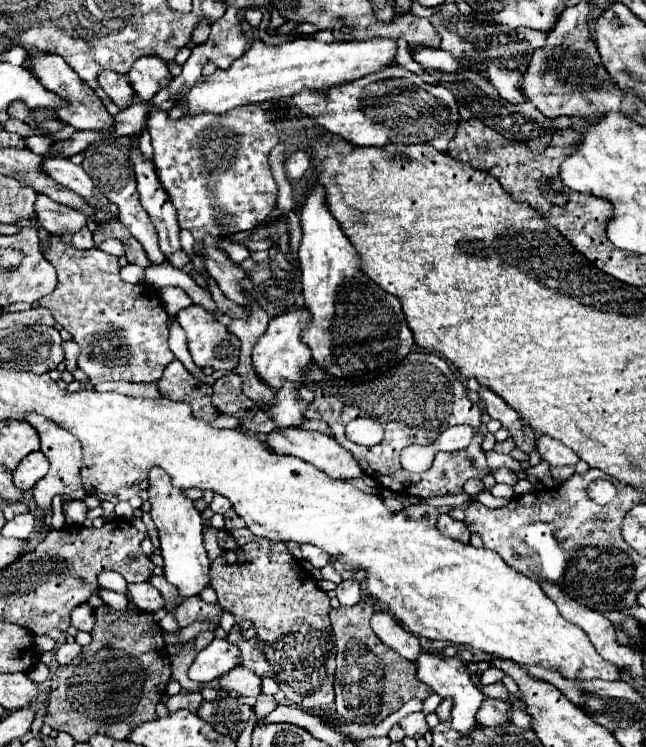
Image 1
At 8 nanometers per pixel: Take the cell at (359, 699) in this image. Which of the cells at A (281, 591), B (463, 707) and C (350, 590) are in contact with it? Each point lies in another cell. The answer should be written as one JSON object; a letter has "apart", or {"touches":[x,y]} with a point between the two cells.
{"A":{"touches":[335,656]},"B":{"touches":[419,678]},"C":{"touches":[350,605]}}

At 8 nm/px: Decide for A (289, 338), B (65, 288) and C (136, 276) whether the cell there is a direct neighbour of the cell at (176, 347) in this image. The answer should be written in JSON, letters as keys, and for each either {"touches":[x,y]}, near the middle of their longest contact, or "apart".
{"A":"apart","B":{"touches":[172,352]},"C":"apart"}

